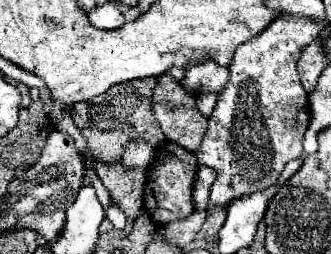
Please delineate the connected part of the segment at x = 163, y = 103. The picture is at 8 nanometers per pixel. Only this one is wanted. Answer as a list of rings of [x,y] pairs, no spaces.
[[[168,74],[158,78],[158,84],[154,88],[152,94],[152,114],[158,120],[164,136],[172,142],[178,142],[180,146],[184,146],[186,150],[196,150],[196,146],[202,144],[202,134],[206,132],[206,118],[196,110],[196,100],[186,94],[186,90],[180,86],[180,82],[176,82],[174,78],[170,78]]]

